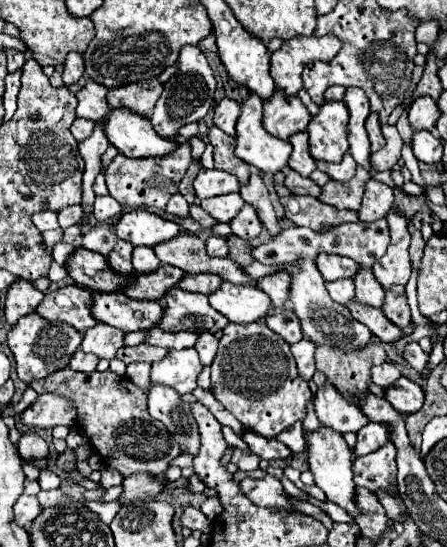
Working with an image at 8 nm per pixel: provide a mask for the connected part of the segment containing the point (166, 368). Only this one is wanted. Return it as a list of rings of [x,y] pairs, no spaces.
[[[170,350],[170,354],[152,364],[150,378],[156,384],[172,386],[178,394],[190,394],[196,390],[196,378],[202,372],[198,352],[190,350]]]

